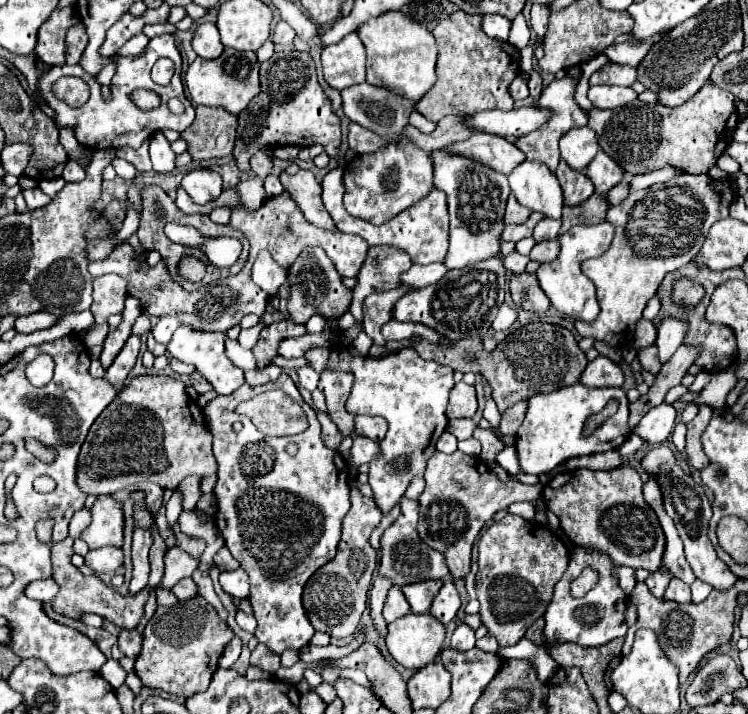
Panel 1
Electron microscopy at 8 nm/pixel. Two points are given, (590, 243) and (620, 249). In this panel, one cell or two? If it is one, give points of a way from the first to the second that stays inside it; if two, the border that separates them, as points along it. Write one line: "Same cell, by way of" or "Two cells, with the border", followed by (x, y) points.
Two cells, with the border (576, 320), (593, 322), (600, 313), (595, 284), (582, 272), (581, 263), (587, 259), (600, 257), (609, 250), (615, 236), (615, 226), (606, 220)

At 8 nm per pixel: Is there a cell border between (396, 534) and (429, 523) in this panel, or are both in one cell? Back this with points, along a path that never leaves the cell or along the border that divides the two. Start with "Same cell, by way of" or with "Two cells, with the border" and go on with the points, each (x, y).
Two cells, with the border (419, 500), (419, 535), (429, 547), (440, 551), (444, 555), (446, 566), (450, 570), (450, 578)

